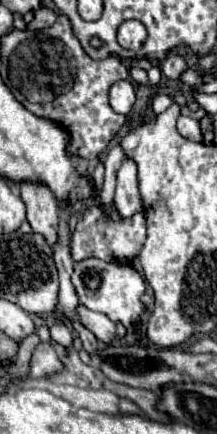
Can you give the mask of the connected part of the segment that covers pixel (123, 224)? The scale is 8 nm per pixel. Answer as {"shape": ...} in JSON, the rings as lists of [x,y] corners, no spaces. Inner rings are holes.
{"shape":[[[90,205],[84,213],[84,217],[78,221],[74,233],[72,233],[72,259],[82,261],[88,257],[96,257],[102,261],[114,261],[114,263],[132,263],[132,259],[140,253],[140,247],[144,245],[146,237],[146,219],[144,213],[134,213],[134,217],[108,221],[98,205]]]}

